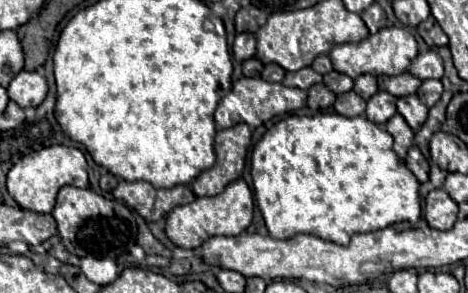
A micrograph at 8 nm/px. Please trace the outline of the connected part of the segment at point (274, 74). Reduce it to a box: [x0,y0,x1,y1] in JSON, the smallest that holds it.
[261,64,285,82]

